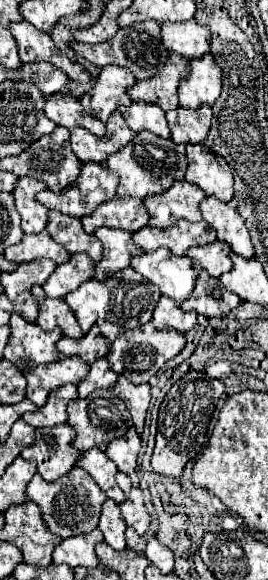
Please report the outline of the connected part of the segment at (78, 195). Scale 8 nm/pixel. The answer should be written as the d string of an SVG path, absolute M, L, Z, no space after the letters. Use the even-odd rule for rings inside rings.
M82 163L76 183L58 193L44 189L36 195L36 199L48 209L56 209L72 217L84 217L90 215L100 203L112 199L116 195L116 187L118 177L114 173L106 171L98 163Z

